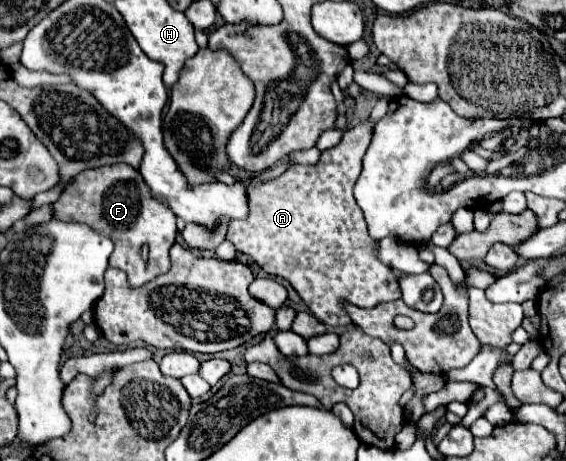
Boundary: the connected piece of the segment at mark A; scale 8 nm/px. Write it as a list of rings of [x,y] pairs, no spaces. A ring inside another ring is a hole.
[[[364,121],[352,129],[346,129],[342,141],[322,151],[322,159],[316,165],[292,165],[278,179],[270,183],[262,183],[248,189],[248,207],[250,219],[232,221],[232,229],[228,229],[226,239],[234,243],[236,251],[250,255],[268,275],[276,275],[286,279],[302,297],[302,301],[310,307],[316,319],[326,325],[348,325],[350,317],[342,309],[340,301],[346,299],[358,307],[376,307],[384,301],[400,299],[398,279],[390,273],[390,269],[380,263],[372,251],[374,241],[366,231],[366,221],[362,209],[354,199],[354,185],[362,171],[362,157],[370,145],[372,127],[370,121]]]

